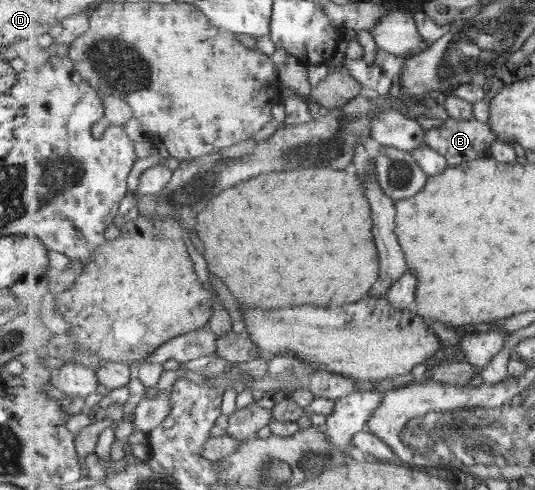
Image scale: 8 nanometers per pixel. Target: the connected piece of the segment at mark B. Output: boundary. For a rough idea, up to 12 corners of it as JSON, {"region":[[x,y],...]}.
{"region":[[450,117],[426,145],[450,167],[488,158],[494,140],[477,119]]}

